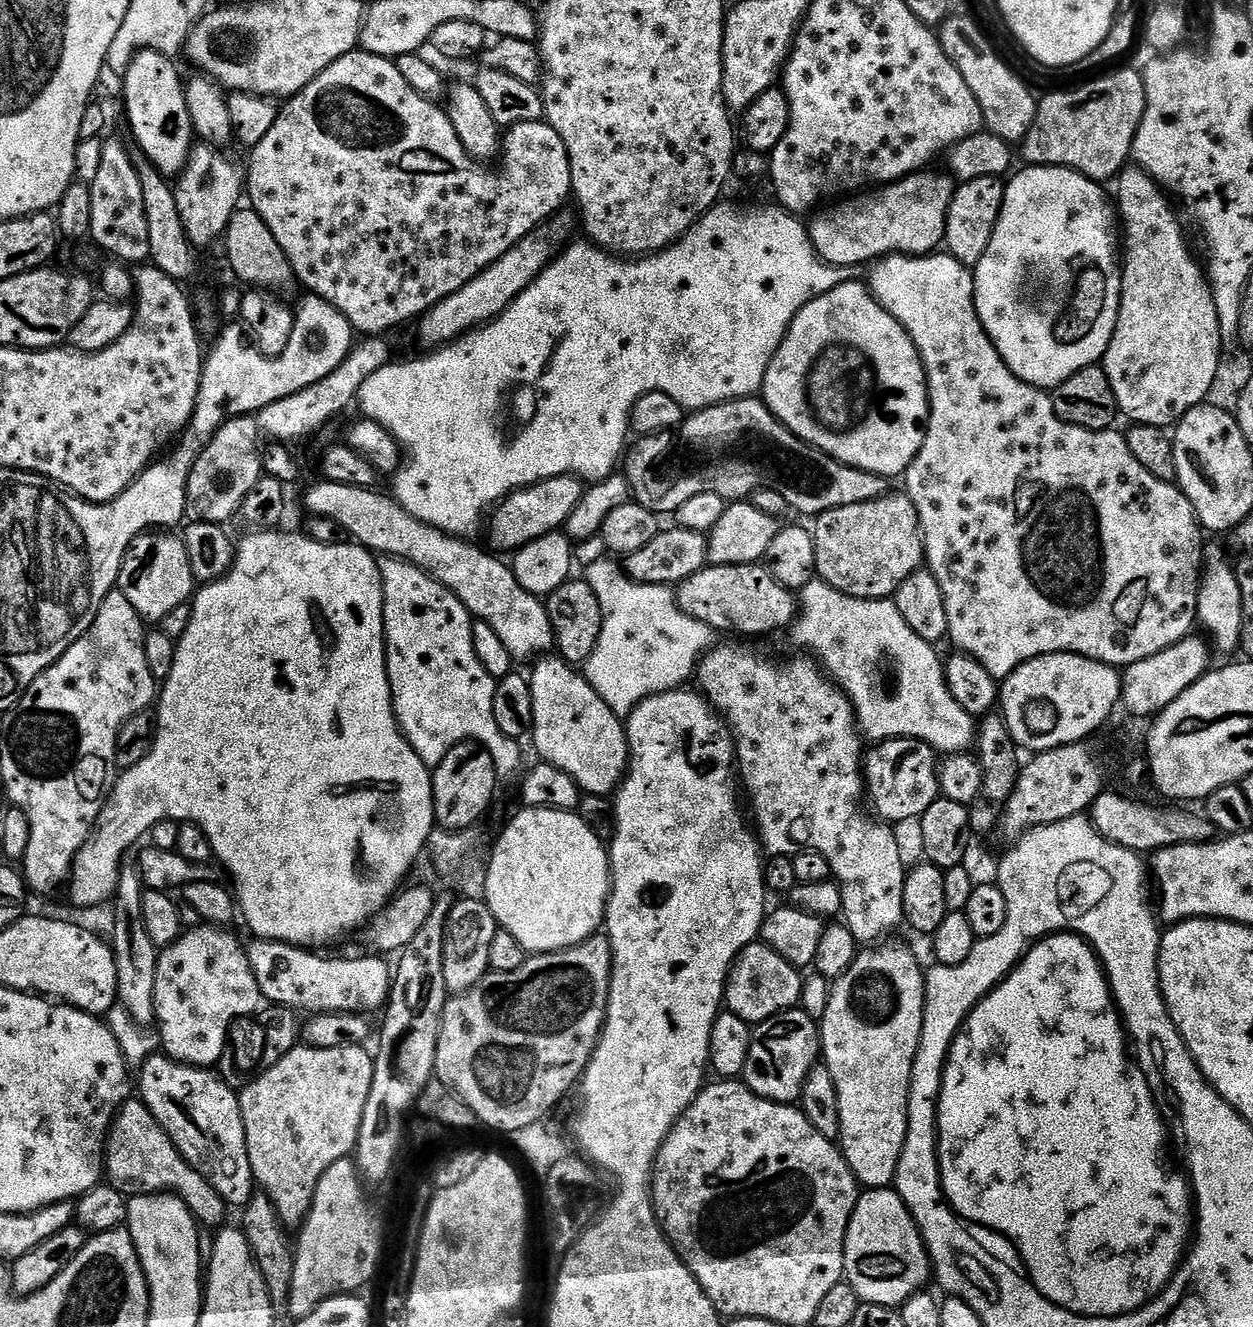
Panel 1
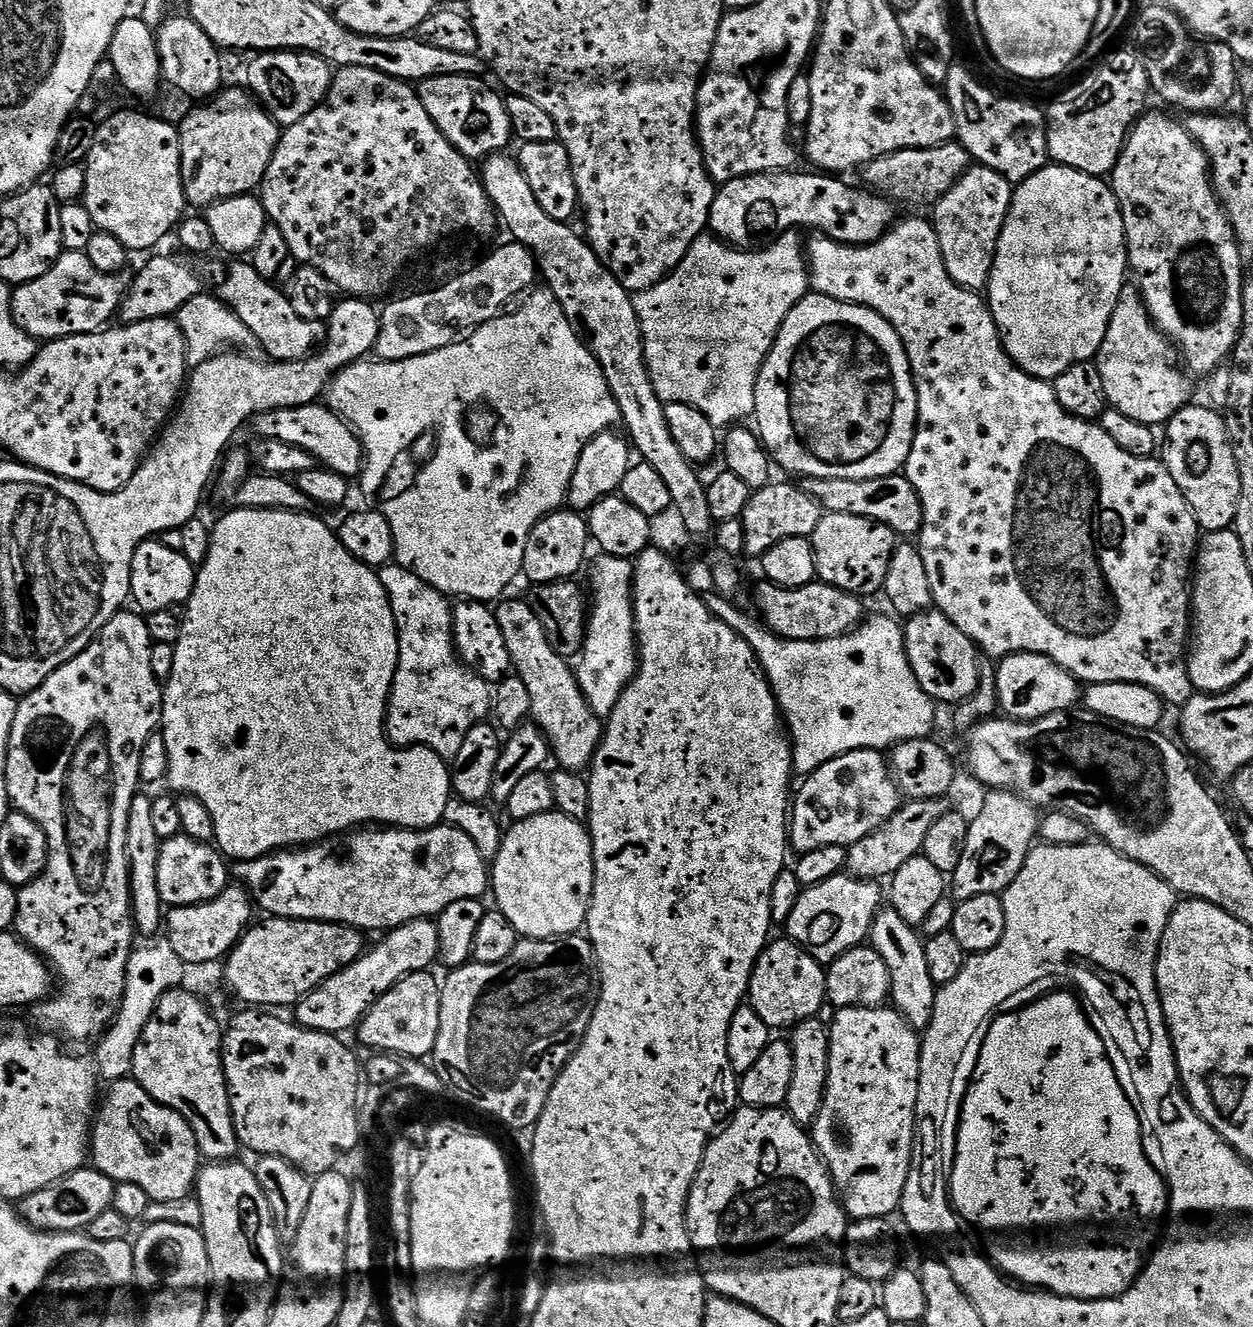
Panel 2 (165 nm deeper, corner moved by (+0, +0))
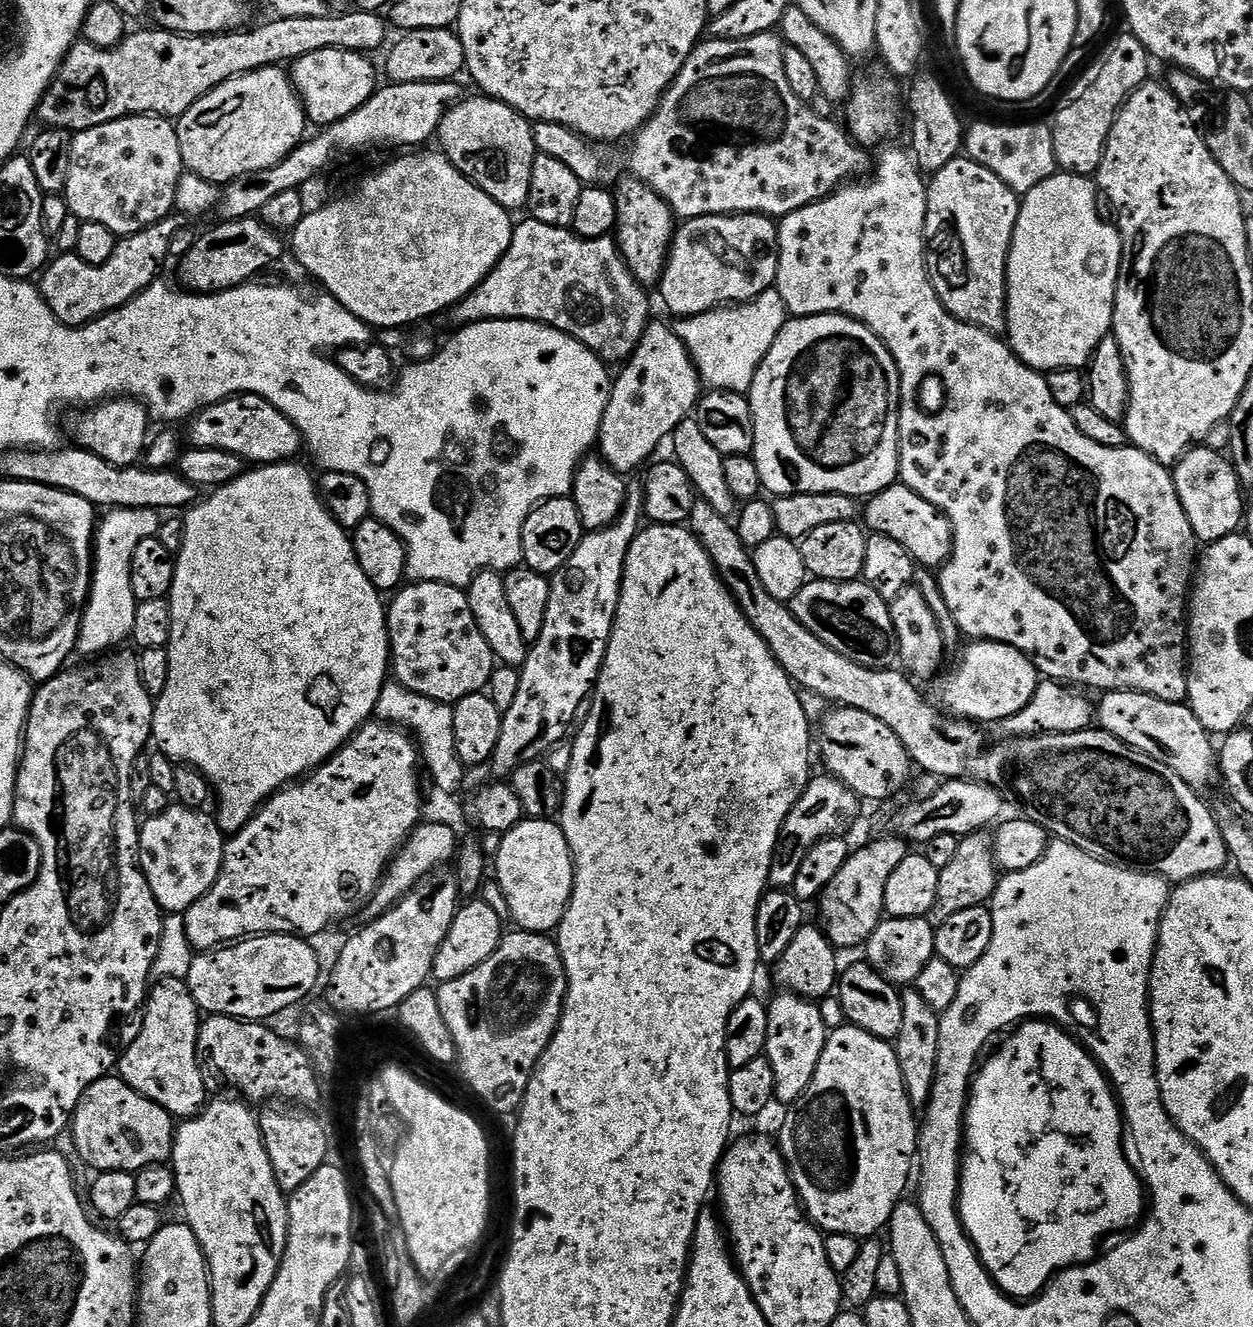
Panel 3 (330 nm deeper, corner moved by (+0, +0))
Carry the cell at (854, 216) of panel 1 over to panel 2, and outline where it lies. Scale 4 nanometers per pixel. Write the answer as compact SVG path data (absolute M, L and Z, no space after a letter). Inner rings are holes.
M789 170L731 180L717 191L714 198L708 219L711 231L725 244L748 250L771 241L774 234L795 228L817 228L815 231L829 240L845 246L859 246L875 244L893 227L897 209L883 196L864 186L851 188L844 181L847 179L832 174L812 175L816 176L803 176L800 170Z

